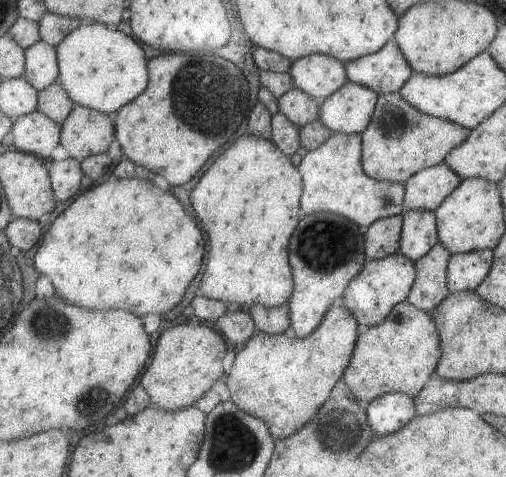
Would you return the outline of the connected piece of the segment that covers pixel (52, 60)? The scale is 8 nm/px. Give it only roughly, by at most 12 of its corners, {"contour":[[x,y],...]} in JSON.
{"contour":[[58,48],[27,52],[26,78],[39,90],[59,81]]}

